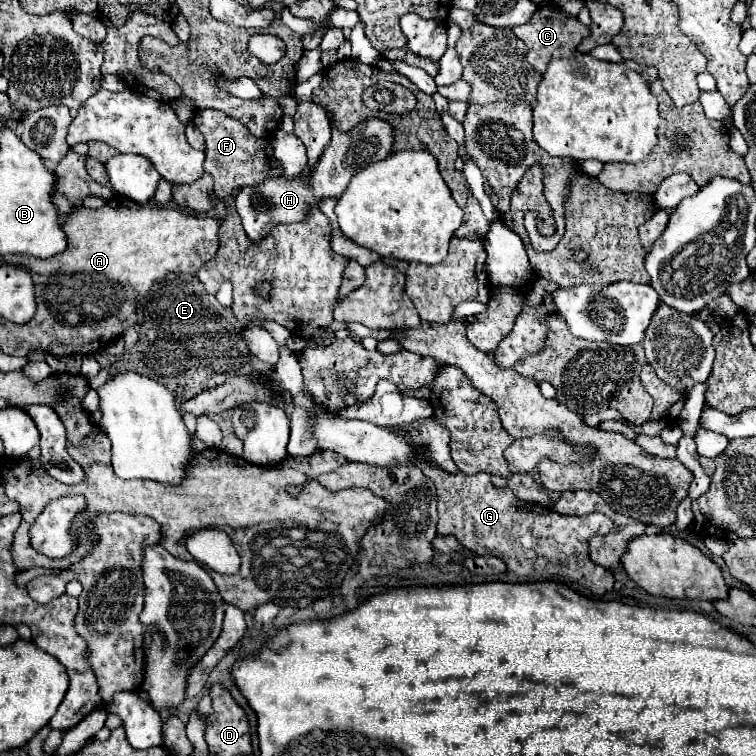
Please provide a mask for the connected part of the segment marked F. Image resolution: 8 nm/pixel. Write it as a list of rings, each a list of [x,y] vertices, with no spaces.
[[[198,110],[194,116],[194,124],[200,128],[206,140],[204,172],[212,176],[214,192],[218,198],[230,198],[236,190],[248,184],[254,186],[264,182],[266,178],[284,174],[282,164],[274,158],[274,148],[270,140],[252,136],[242,122],[232,120],[228,114],[218,110]]]

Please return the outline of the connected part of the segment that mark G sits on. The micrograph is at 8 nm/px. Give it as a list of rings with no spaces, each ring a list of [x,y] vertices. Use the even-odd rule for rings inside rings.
[[[416,456],[416,464],[436,486],[438,536],[454,536],[472,554],[504,558],[508,570],[524,580],[552,580],[568,586],[578,584],[588,588],[594,596],[612,590],[612,572],[588,558],[588,538],[612,530],[612,520],[608,516],[560,516],[546,506],[520,502],[510,488],[494,488],[490,476],[484,472],[472,476],[462,472],[444,474],[442,470],[432,470],[432,464],[420,456]]]

